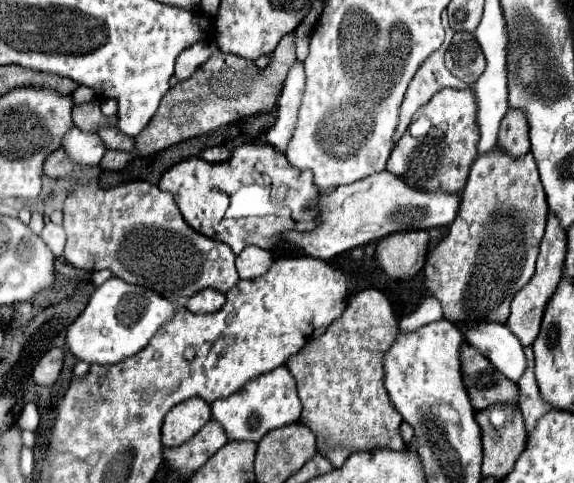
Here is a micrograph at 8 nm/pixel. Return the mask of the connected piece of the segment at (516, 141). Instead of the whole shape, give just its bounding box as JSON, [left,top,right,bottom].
[499,107,531,157]

